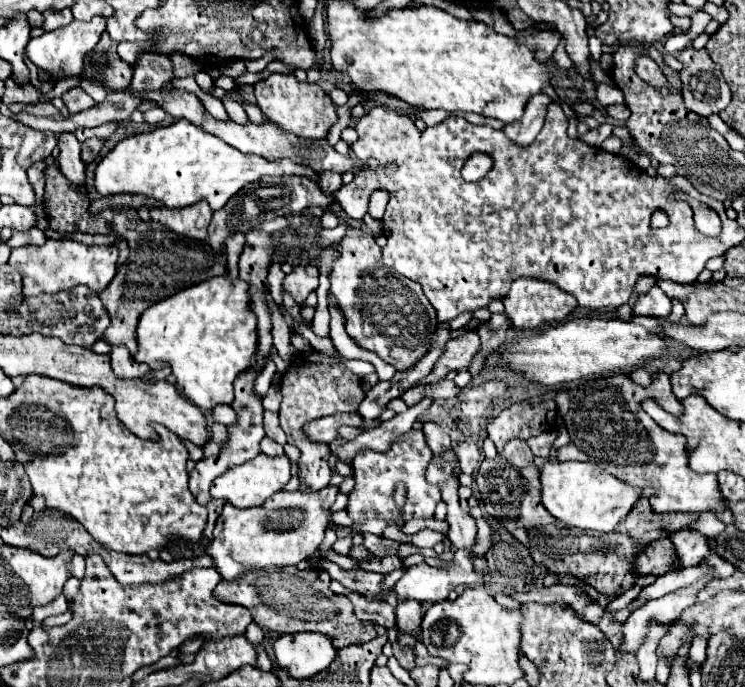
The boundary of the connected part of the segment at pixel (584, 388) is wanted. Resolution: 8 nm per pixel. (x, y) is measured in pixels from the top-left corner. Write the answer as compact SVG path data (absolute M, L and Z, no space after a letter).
M659 372L653 374L653 382L647 388L641 388L633 384L623 374L613 374L609 378L595 378L587 380L581 386L577 386L575 396L571 400L571 408L565 414L565 428L571 434L571 444L557 450L557 460L579 460L579 462L591 462L599 468L607 470L619 480L627 480L629 484L637 484L641 488L651 486L655 492L651 496L651 508L657 514L671 514L671 512L721 512L725 508L725 500L717 488L717 476L715 474L697 474L691 472L687 466L687 454L685 454L685 438L681 434L671 434L663 428L659 428L647 412L641 410L641 402L647 398L655 398L667 412L681 414L683 406L673 396L669 376Z

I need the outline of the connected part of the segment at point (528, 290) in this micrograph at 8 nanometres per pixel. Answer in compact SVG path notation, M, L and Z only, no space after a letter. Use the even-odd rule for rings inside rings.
M515 280L511 292L503 300L505 316L509 318L513 328L539 328L541 324L553 324L565 320L575 308L575 298L555 284L547 284L545 280Z

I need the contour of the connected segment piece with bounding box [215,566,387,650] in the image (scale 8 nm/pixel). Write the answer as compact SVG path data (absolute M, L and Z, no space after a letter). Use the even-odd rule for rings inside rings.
M275 566L247 572L247 576L239 576L239 580L233 582L221 580L215 588L215 598L245 606L255 624L279 634L295 634L305 630L327 634L337 650L349 644L365 644L375 636L387 634L387 630L375 622L361 622L353 614L351 602L345 596L335 596L329 590L329 574L319 568L297 570L297 566Z

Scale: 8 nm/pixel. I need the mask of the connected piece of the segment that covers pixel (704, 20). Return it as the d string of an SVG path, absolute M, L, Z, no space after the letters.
M699 10L699 12L691 14L691 28L689 28L689 38L693 40L695 36L699 36L699 34L705 30L705 26L709 24L709 20L711 20L711 16L709 16L707 12L703 12L703 10Z

